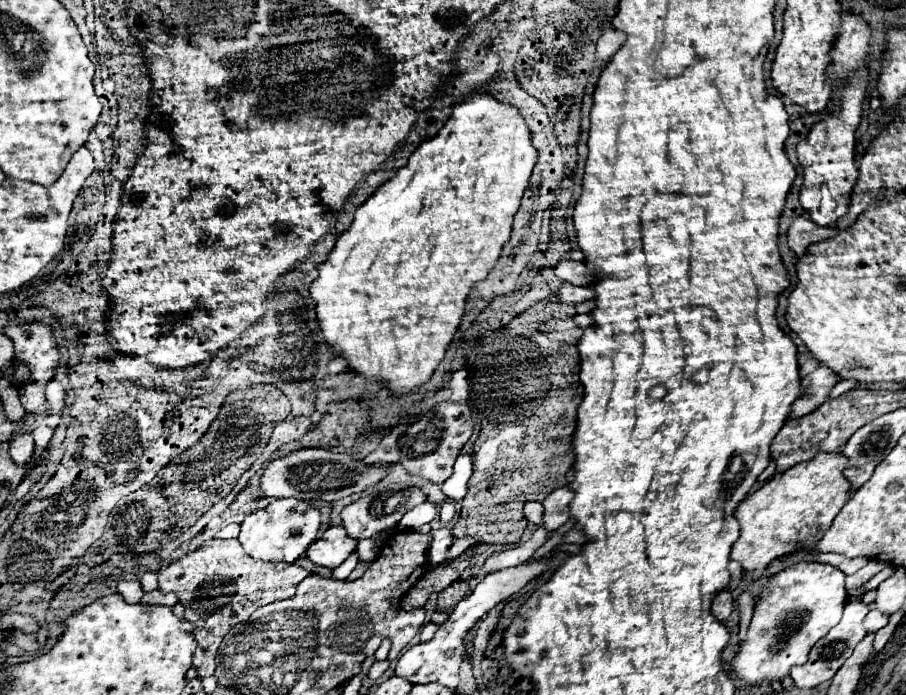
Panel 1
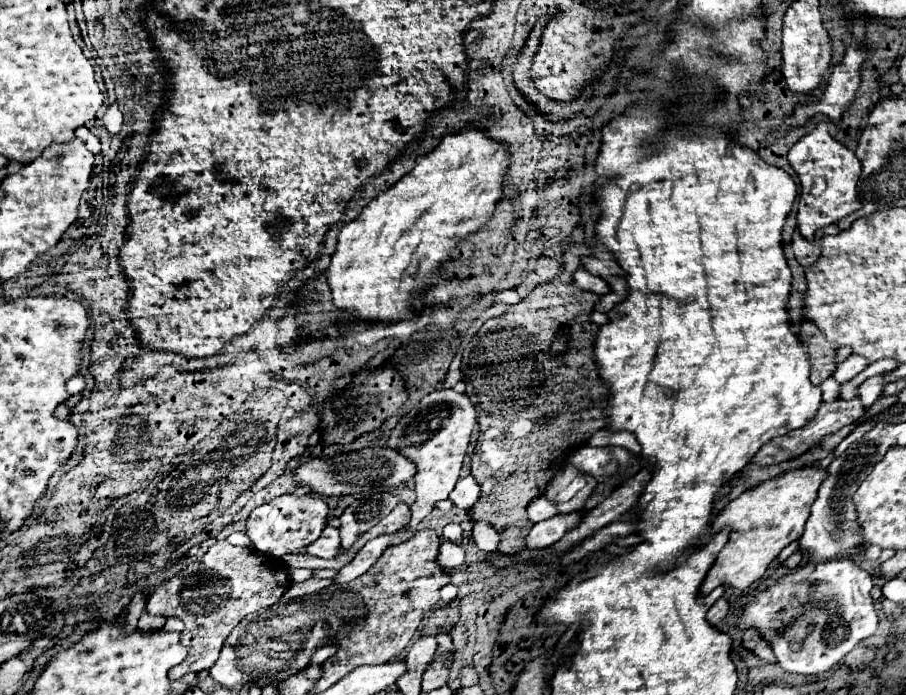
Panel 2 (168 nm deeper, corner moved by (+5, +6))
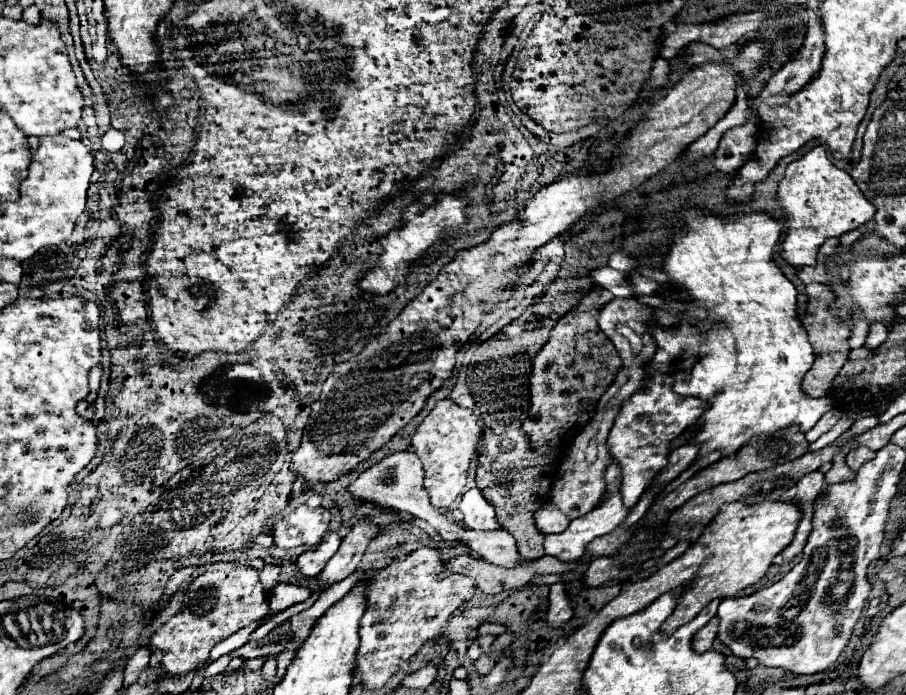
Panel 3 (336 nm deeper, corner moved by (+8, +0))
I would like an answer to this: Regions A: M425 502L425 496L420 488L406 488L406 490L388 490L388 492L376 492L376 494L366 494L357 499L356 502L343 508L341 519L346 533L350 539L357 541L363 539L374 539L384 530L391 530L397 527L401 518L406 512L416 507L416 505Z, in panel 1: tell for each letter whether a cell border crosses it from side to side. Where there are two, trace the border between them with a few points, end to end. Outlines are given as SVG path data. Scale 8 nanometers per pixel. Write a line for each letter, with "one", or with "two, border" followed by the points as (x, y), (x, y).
A: one

